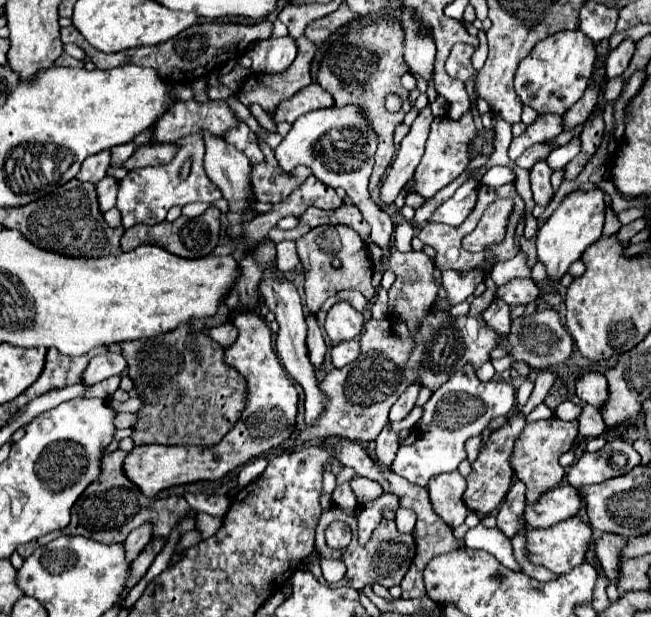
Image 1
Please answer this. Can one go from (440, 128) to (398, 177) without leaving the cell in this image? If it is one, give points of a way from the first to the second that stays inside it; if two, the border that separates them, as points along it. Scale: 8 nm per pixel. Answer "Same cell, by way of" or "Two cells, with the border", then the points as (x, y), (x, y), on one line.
Two cells, with the border (411, 184), (416, 168), (423, 158), (428, 132), (430, 132), (430, 126), (434, 117)

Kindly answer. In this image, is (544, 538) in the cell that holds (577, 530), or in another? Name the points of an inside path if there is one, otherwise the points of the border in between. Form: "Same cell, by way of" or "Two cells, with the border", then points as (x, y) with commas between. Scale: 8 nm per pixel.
Same cell, by way of (559, 530)

